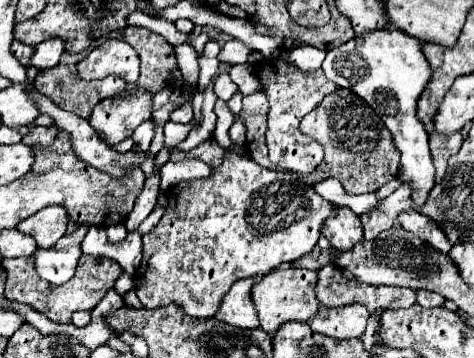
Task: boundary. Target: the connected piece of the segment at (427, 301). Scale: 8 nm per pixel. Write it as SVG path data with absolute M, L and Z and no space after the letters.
M417 290L417 304L423 306L423 308L435 308L435 306L441 306L445 302L445 298L437 292L431 292L431 290Z

